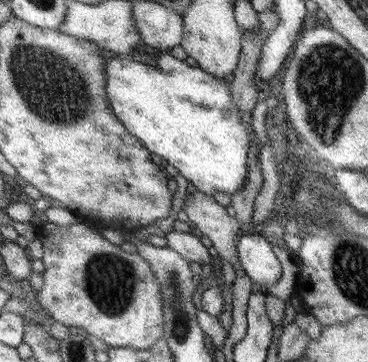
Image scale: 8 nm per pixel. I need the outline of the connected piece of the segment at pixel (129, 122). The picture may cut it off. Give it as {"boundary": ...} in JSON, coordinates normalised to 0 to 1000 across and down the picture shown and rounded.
{"boundary":[[[451,138],[397,177],[361,169],[353,149],[321,149],[293,169],[291,268],[334,345],[413,414],[435,448],[473,456],[546,533],[576,544],[587,533],[633,539],[668,508],[679,373],[658,334],[658,312],[630,279],[625,229],[614,218],[587,218],[543,185],[516,191]]]}

